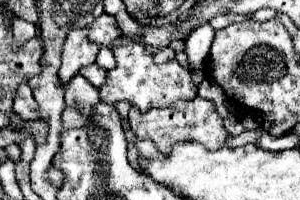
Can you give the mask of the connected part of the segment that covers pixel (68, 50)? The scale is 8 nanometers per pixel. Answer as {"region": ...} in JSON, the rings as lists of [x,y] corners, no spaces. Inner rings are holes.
{"region":[[[77,28],[69,32],[63,44],[63,64],[59,70],[59,78],[63,82],[69,82],[79,72],[79,68],[93,64],[99,48],[101,48],[99,44],[87,38],[87,28]]]}

